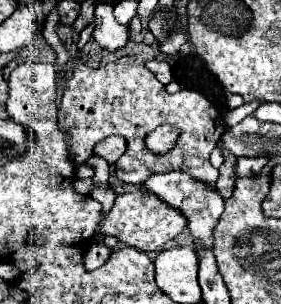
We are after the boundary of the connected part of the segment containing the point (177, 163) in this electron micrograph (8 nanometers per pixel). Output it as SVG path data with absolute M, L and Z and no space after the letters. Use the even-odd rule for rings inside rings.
M106 63L98 69L78 65L64 89L64 97L58 109L58 127L70 135L68 153L74 165L82 165L92 157L96 139L104 139L110 133L122 135L128 147L126 153L118 159L118 179L124 183L142 185L150 175L170 171L184 171L212 185L218 179L218 169L214 169L210 163L210 153L226 131L218 109L198 91L182 89L174 95L168 95L154 73L142 65ZM164 123L178 127L180 139L170 153L158 157L146 149L144 137L148 131Z

